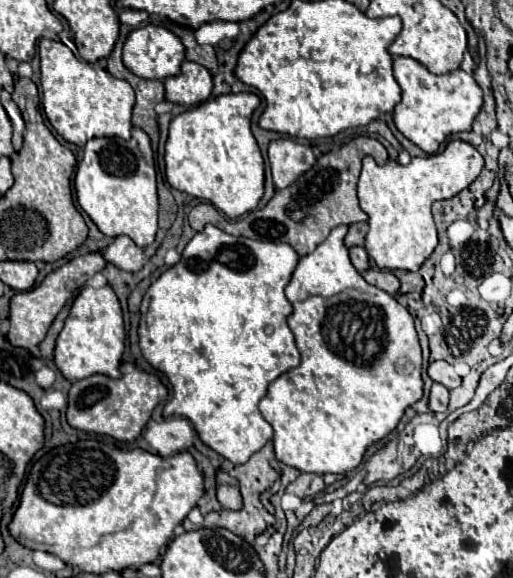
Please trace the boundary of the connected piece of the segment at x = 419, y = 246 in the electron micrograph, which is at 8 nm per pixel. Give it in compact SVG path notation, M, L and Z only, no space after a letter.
M453 139L445 145L443 153L435 153L431 155L431 159L427 157L413 157L409 165L399 165L397 161L387 161L385 165L377 165L373 161L373 157L365 157L363 159L363 169L361 169L361 177L359 177L359 205L361 209L369 215L369 231L365 237L365 249L369 253L369 257L377 263L379 269L405 269L405 271L417 271L425 259L433 253L433 249L437 247L437 229L433 223L433 215L431 215L431 203L439 201L439 199L449 199L453 195L457 195L459 191L463 191L469 183L473 183L479 173L483 169L483 155L469 145L467 141L461 139Z

